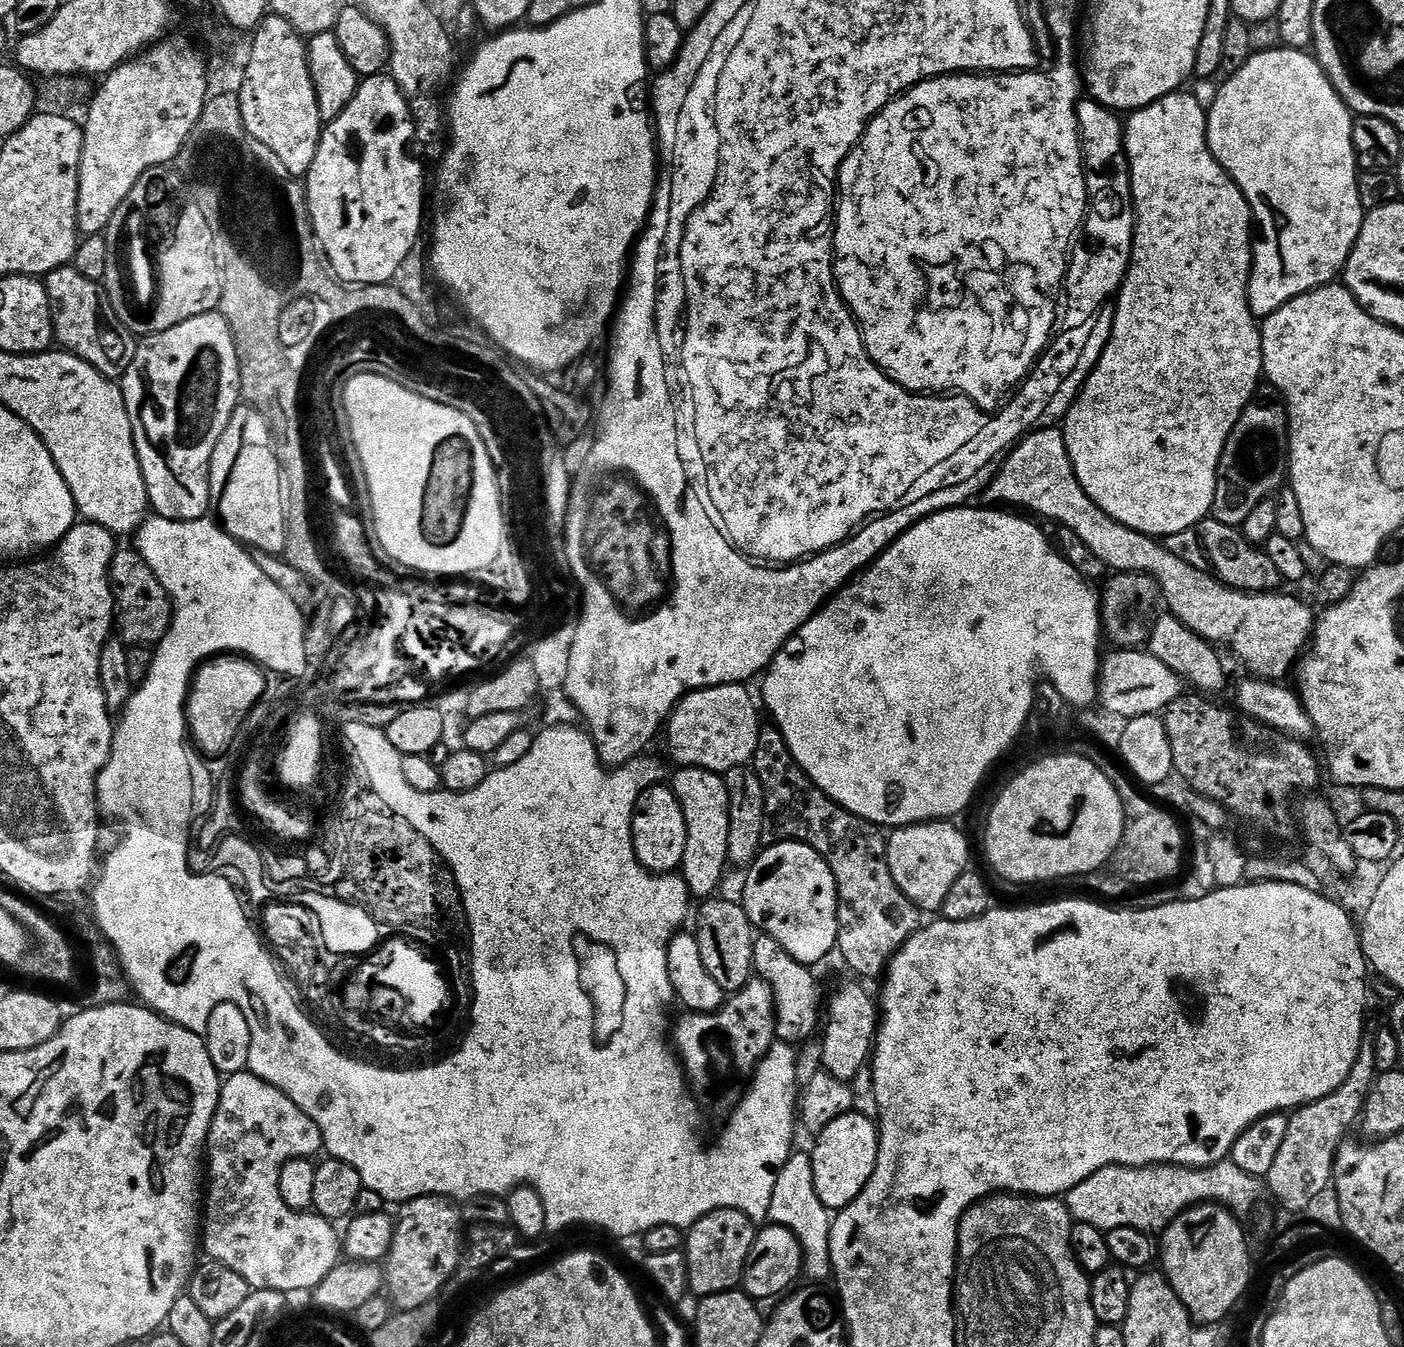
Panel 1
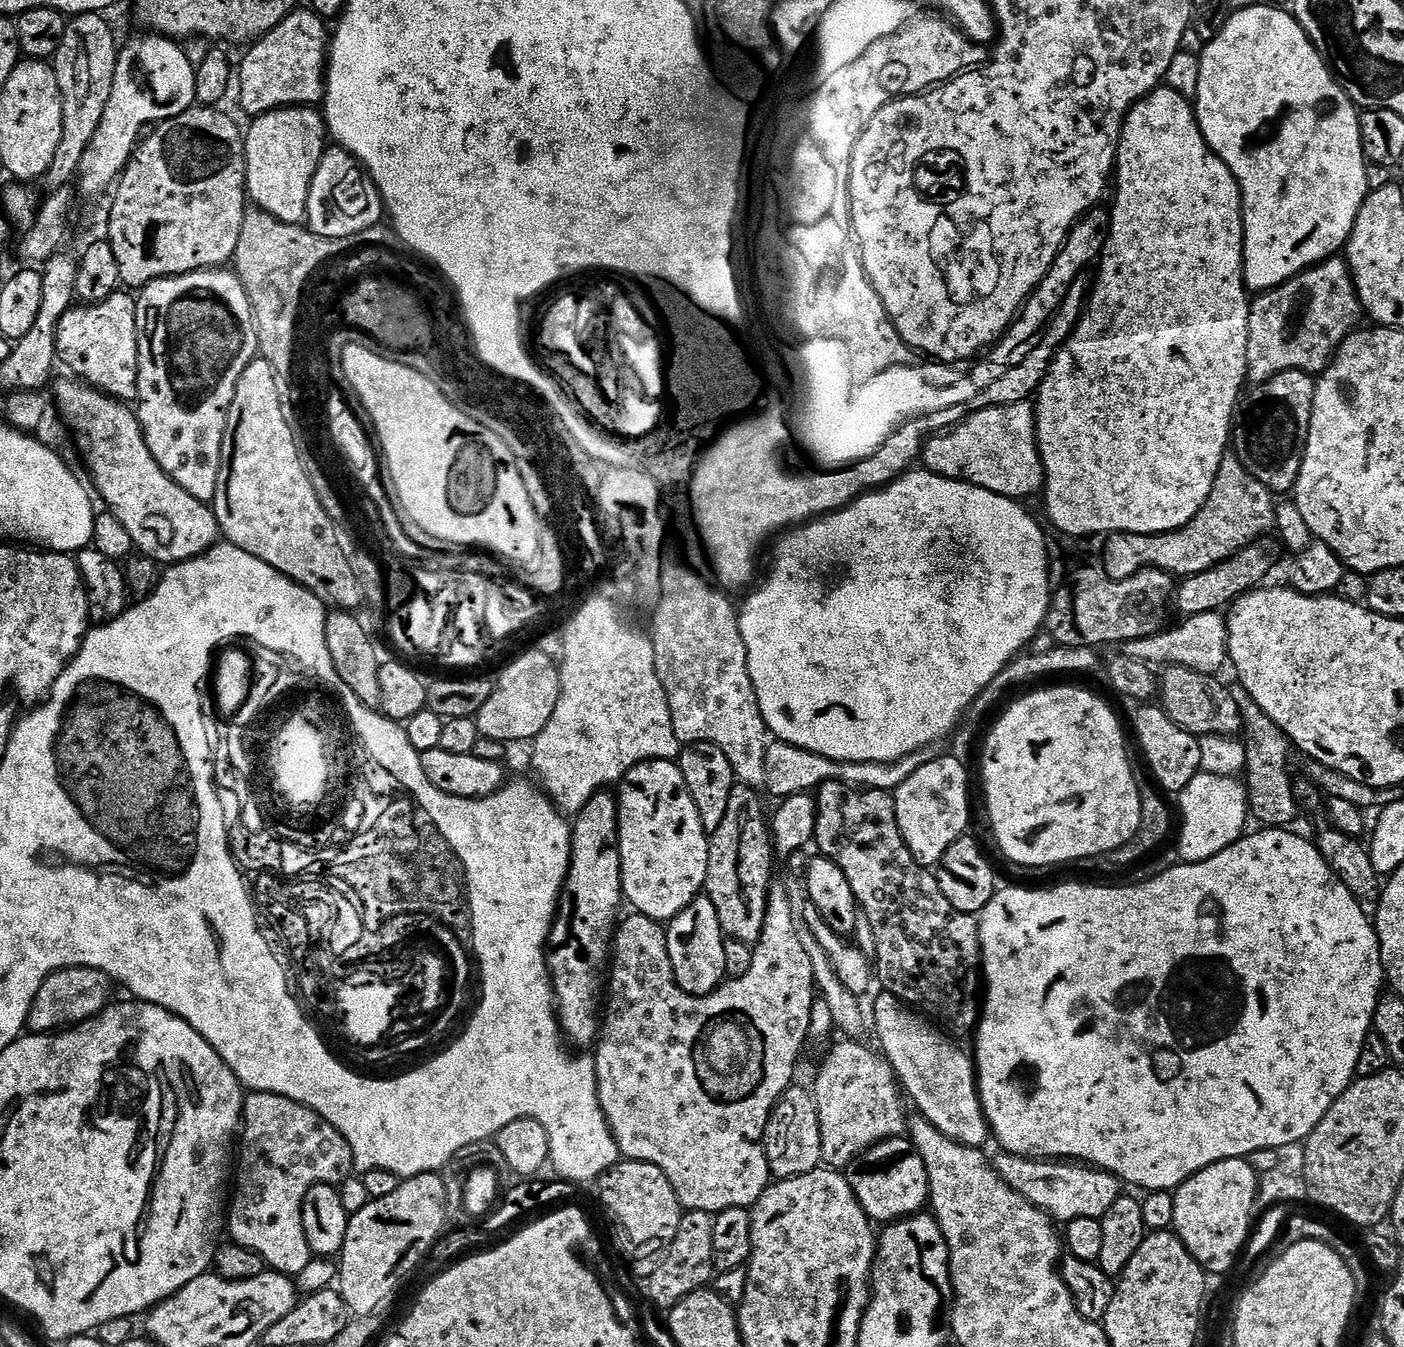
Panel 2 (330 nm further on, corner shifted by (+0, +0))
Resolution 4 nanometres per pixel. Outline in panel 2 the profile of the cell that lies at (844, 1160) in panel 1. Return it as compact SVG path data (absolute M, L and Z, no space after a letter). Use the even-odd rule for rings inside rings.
M903 1139L883 1140L873 1148L866 1149L856 1157L847 1169L848 1185L852 1187L853 1197L869 1221L884 1220L895 1222L906 1216L915 1216L920 1207L928 1204L928 1179L924 1174L924 1163L919 1156L904 1153Z

